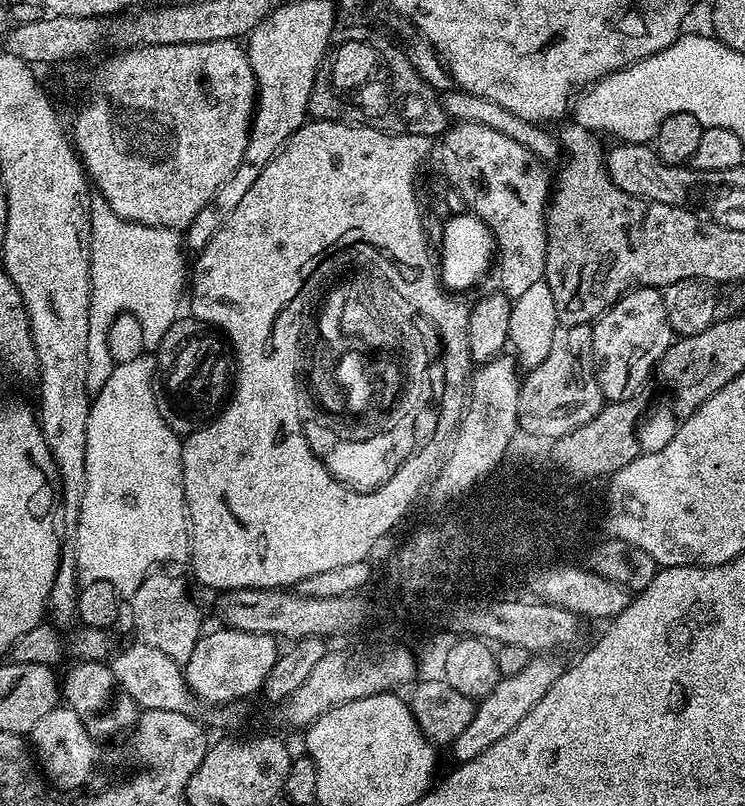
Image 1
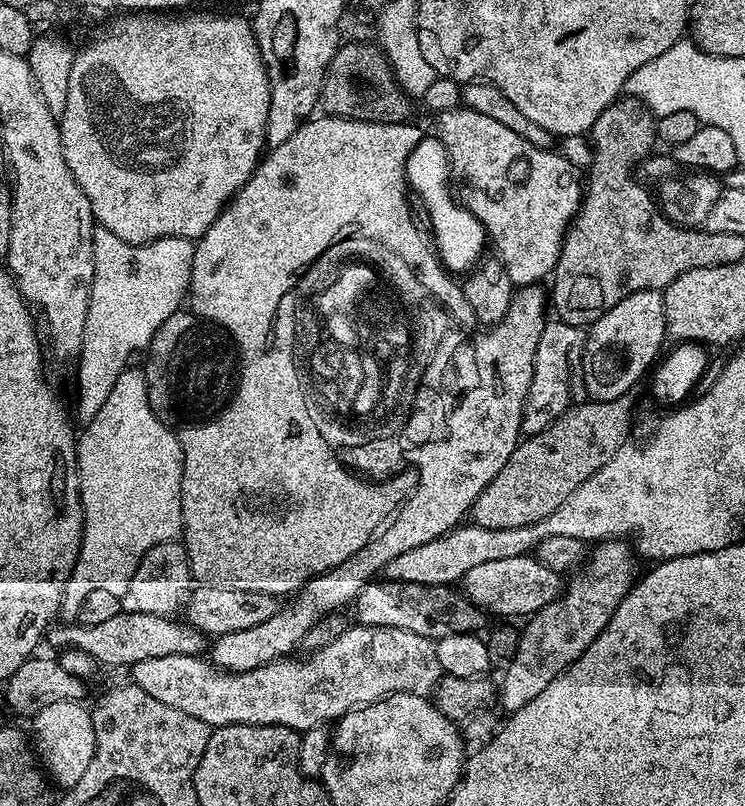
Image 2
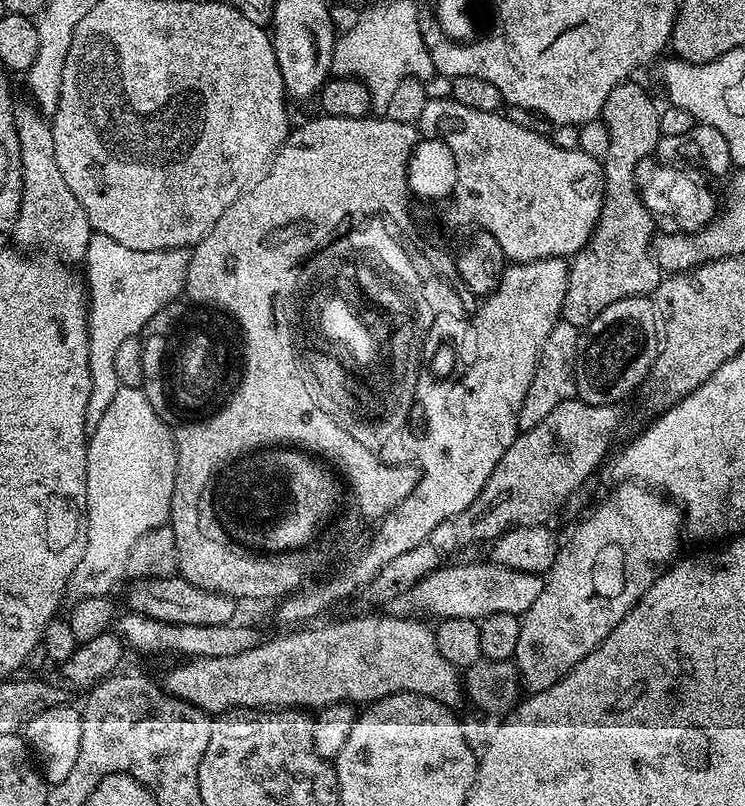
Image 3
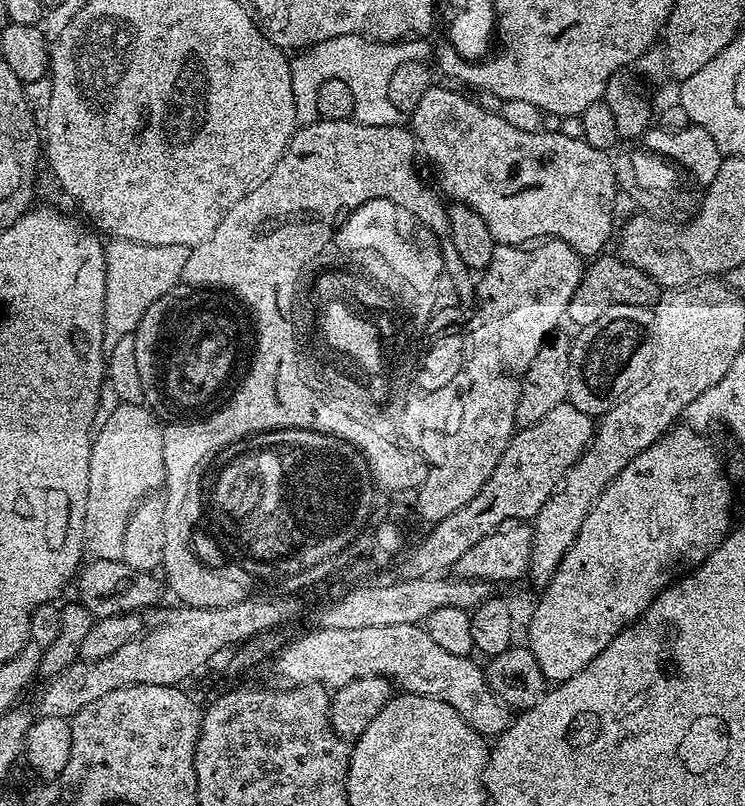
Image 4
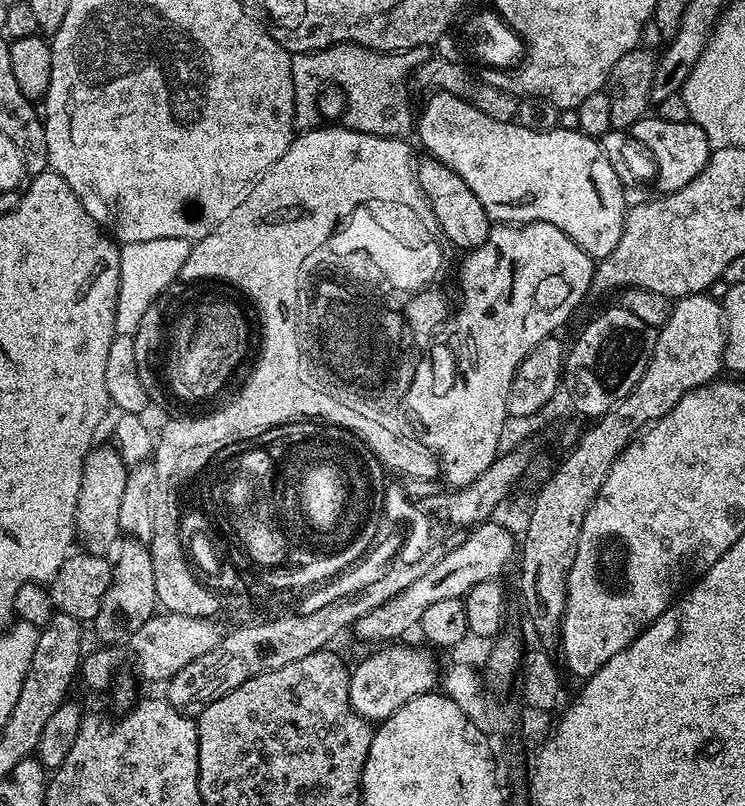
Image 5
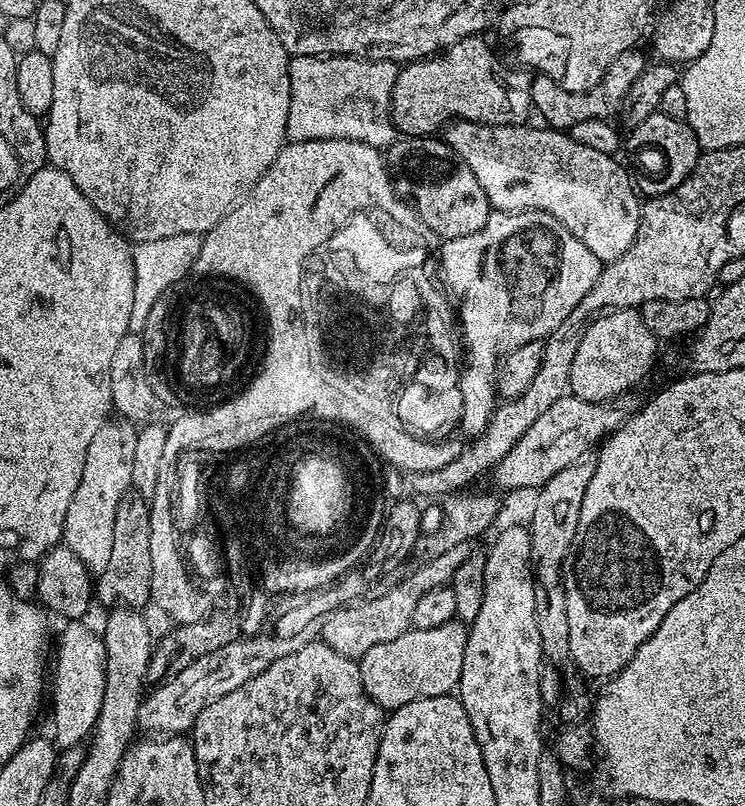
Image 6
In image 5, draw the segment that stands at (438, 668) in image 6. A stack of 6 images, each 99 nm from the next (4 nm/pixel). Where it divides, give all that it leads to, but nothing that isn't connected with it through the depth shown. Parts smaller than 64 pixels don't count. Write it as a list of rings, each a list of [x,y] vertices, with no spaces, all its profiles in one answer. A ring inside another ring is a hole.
[[[382,648],[372,653],[355,669],[351,669],[348,685],[350,686],[350,706],[364,720],[379,722],[390,718],[410,698],[433,691],[438,684],[438,668],[431,664],[420,652],[412,648]]]

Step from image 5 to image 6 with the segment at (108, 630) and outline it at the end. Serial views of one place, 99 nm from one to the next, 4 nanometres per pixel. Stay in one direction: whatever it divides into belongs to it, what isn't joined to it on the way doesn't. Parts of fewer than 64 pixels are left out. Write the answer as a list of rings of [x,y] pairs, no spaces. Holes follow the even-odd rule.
[[[129,494],[118,502],[118,512],[114,514],[114,539],[110,563],[106,570],[95,581],[94,596],[97,601],[108,604],[107,606],[127,606],[137,610],[143,609],[152,595],[150,594],[150,518],[148,517],[148,505],[145,497]]]

